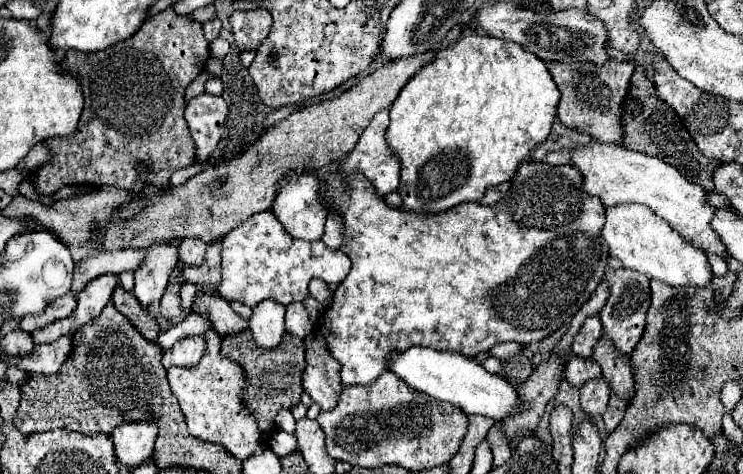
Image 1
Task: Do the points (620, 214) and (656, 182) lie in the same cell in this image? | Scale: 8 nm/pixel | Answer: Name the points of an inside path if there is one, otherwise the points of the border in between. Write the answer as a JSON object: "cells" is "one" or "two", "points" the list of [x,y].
{"cells":"two","points":[[606,208],[625,203],[638,203],[650,207],[658,215],[658,218],[664,219],[664,222],[667,222],[675,231],[681,234]]}

